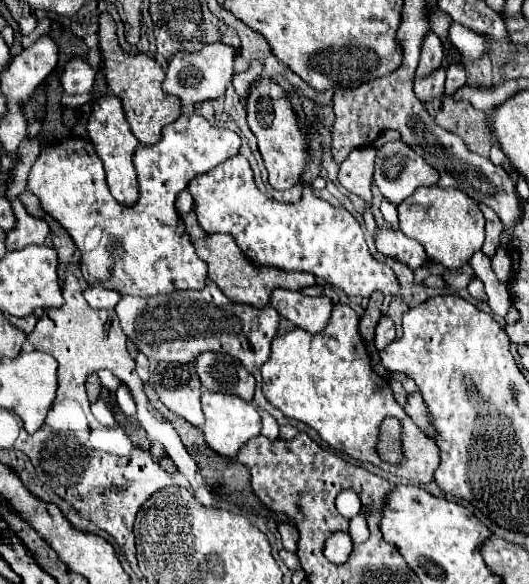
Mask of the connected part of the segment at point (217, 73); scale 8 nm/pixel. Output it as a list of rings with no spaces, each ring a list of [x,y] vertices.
[[[212,43],[204,45],[200,53],[176,53],[166,71],[166,79],[162,83],[162,89],[168,95],[176,95],[182,105],[196,105],[202,101],[212,101],[224,95],[226,87],[232,83],[234,75],[234,63],[236,63],[236,49],[222,45],[222,43]]]

